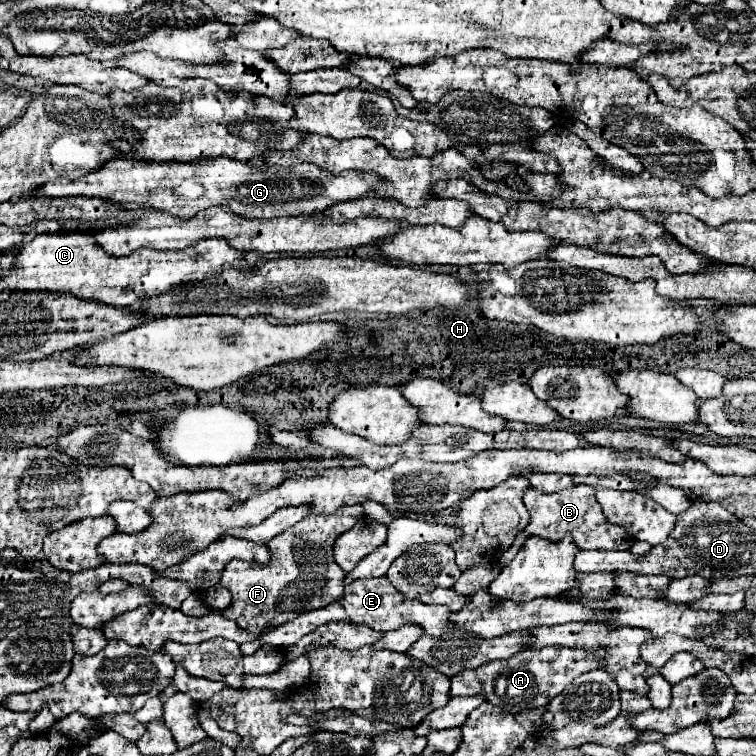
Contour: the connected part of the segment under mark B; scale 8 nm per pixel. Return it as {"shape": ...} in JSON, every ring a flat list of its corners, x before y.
{"shape":[[576,484,570,490,562,490,556,494,544,494,540,490,530,488,524,494,524,504,530,512,530,524,516,534,514,544,510,546,510,550,506,550,500,558,500,564,506,566,514,554,522,548,522,544,526,542,528,536,538,536,538,538,546,538,546,540,562,540,566,534,570,534,574,538,574,544,582,550,620,550,629,551,632,542,626,534,626,530,622,530,620,526,614,526,606,520,606,516,602,514,600,504,594,498,594,488,586,486,586,484]]}

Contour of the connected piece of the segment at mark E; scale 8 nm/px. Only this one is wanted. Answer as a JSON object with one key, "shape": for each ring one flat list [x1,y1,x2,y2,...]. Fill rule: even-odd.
{"shape":[[386,576,380,578,358,578,350,584,346,584,344,598,340,604,346,608,350,620,354,624,366,624,378,632,388,632,388,630,398,630,404,624,420,624,428,636,440,638,448,636,454,632,454,622,450,622,450,608,448,606,430,606,422,604,418,600,408,600,404,598]]}

